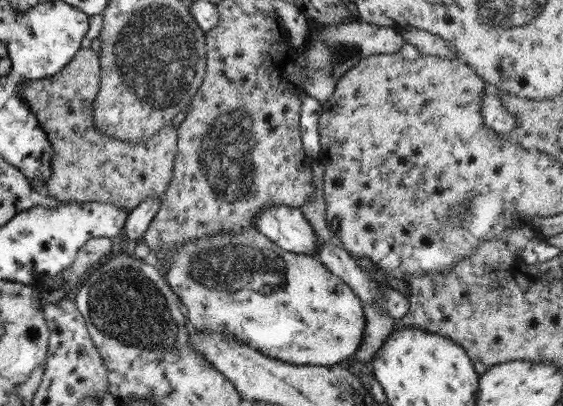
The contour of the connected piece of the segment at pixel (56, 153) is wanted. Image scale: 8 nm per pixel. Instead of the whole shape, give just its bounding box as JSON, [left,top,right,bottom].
[19,47,177,212]

